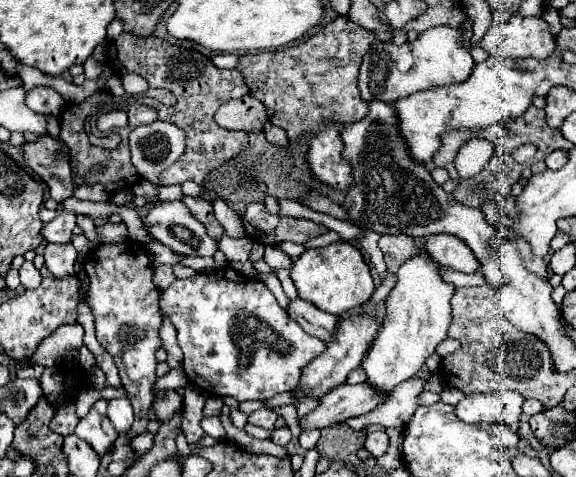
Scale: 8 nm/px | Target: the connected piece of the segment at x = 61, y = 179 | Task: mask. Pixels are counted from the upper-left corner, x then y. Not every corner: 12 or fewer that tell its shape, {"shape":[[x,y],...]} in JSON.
{"shape":[[40,134],[22,144],[30,168],[62,202],[72,196],[70,148]]}

